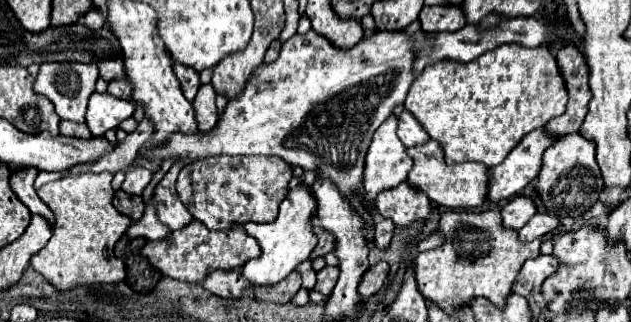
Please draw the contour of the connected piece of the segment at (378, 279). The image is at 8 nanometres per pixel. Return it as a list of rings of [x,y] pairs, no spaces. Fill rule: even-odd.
[[[378,262],[378,264],[374,264],[374,266],[370,266],[366,270],[366,274],[362,276],[360,286],[358,286],[358,292],[362,294],[364,300],[370,298],[370,296],[374,296],[386,284],[388,270],[390,270],[390,266],[386,262]]]

